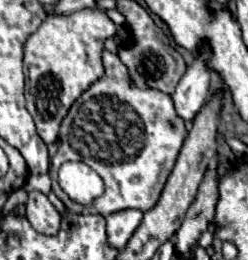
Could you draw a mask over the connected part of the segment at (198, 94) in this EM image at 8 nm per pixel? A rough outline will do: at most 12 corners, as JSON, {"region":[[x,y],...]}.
{"region":[[207,51],[173,93],[175,113],[193,121],[209,99]]}

